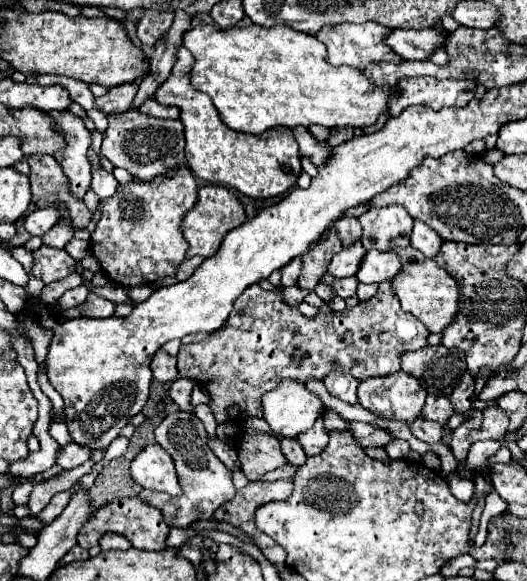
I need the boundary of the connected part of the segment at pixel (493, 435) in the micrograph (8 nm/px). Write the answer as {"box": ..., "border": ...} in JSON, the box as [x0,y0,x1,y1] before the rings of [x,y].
{"box":[471,403,509,441],"border":[[[489,403],[483,409],[483,423],[477,431],[471,431],[471,441],[483,441],[483,439],[499,439],[505,435],[509,425],[509,419],[505,411],[497,403]]]}

